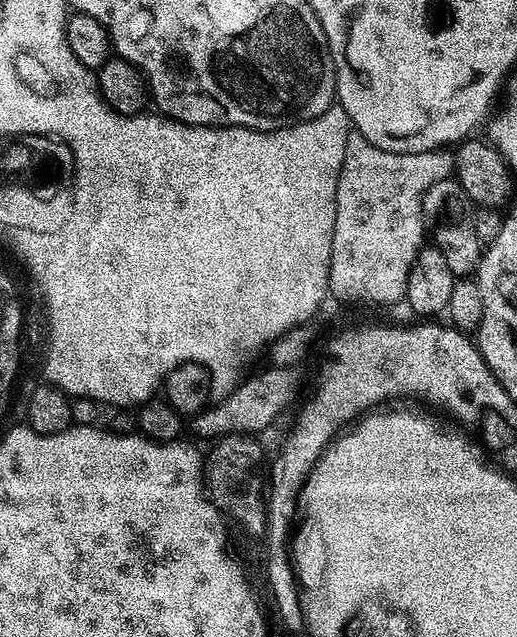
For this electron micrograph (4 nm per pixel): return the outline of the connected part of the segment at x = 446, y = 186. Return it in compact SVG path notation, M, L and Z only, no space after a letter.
M454 177L437 180L425 192L423 197L423 225L431 230L430 241L445 256L449 268L456 276L471 276L479 269L479 259L485 249L484 243L479 241L475 227L475 215L471 197L461 188L461 184Z

